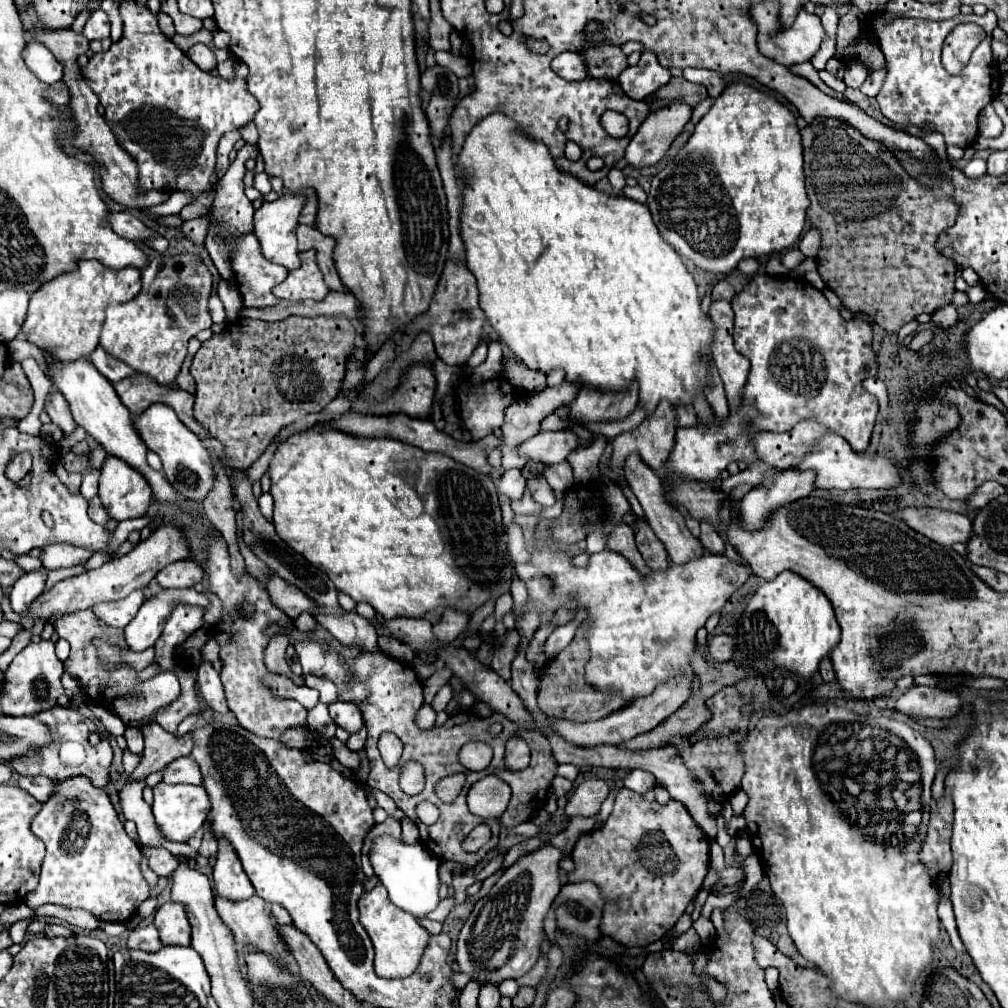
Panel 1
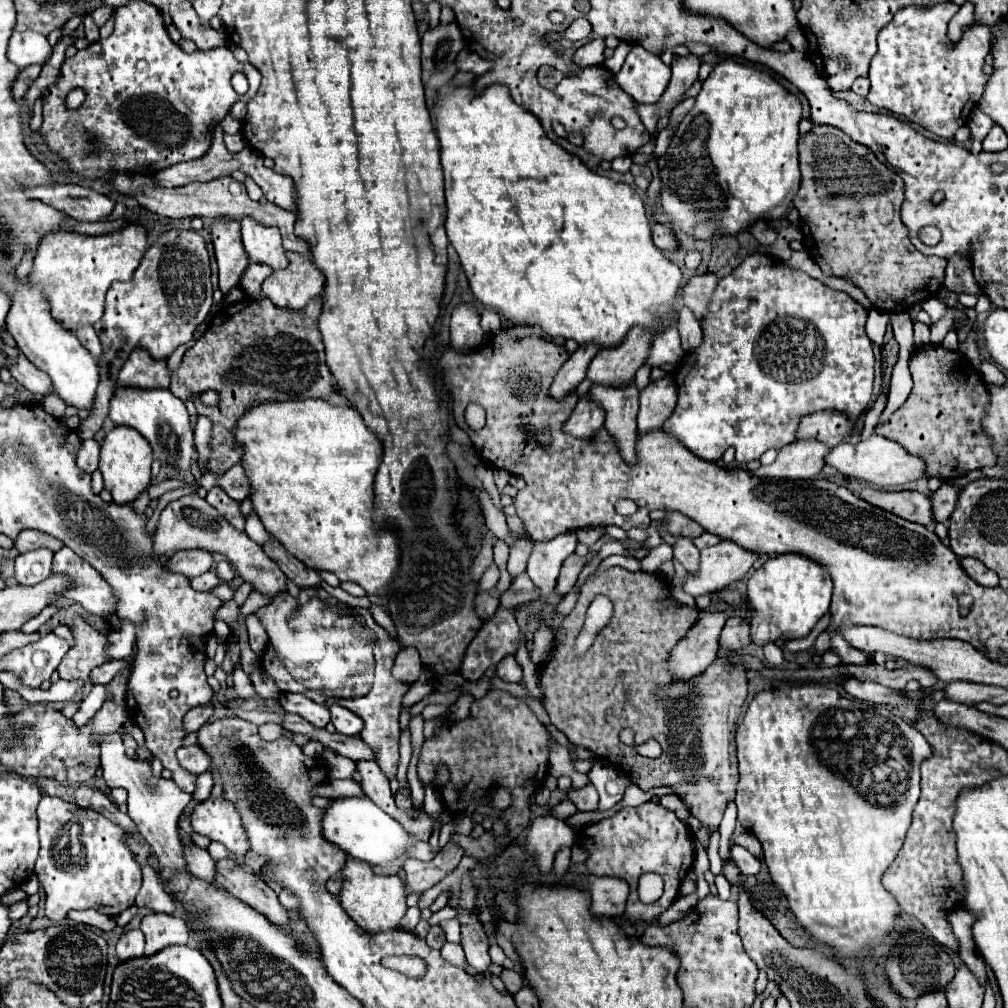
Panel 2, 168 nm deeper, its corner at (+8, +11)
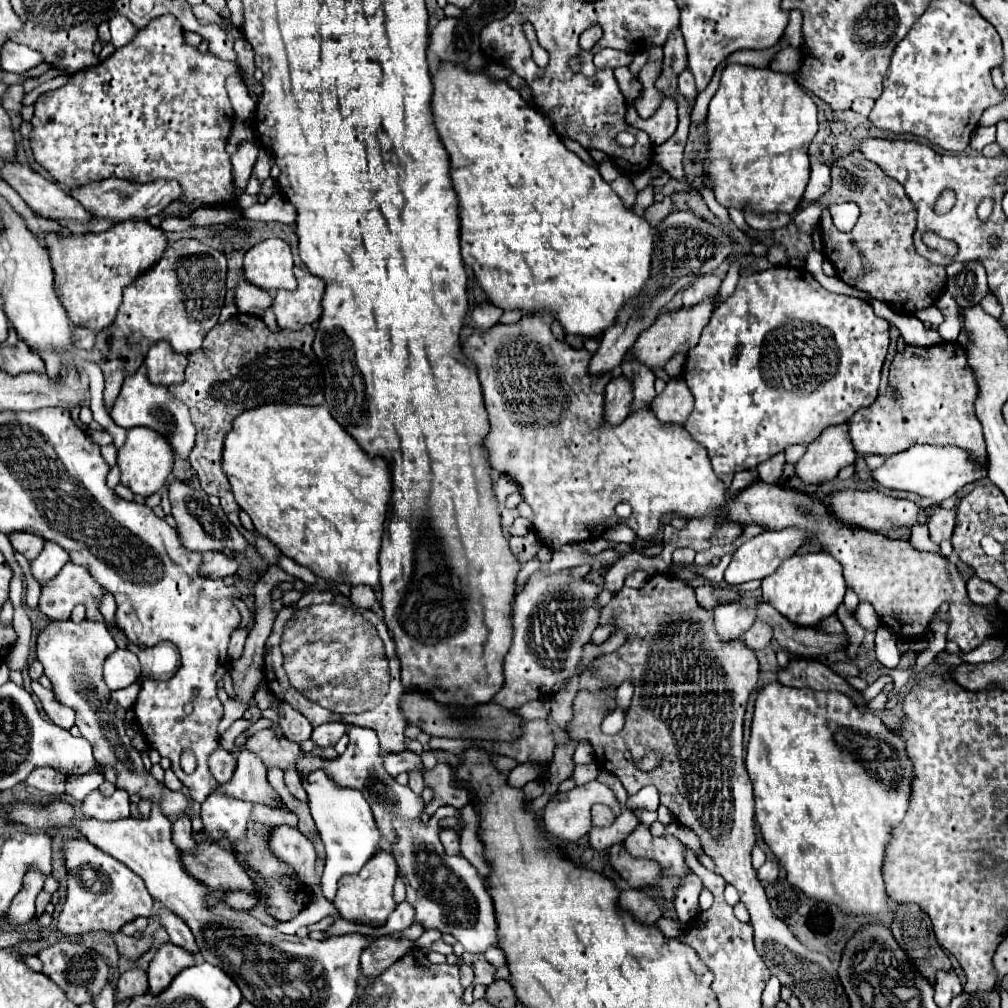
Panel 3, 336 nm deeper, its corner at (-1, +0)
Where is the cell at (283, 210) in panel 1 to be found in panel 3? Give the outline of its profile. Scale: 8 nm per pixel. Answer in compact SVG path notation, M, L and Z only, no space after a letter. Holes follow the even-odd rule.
M279 238L253 246L243 258L243 278L263 290L295 290L291 248Z

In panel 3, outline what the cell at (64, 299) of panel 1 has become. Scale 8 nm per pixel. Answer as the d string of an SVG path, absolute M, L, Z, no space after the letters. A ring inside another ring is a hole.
M125 220L101 234L59 236L57 232L47 232L45 244L55 272L55 294L71 322L101 332L111 326L121 306L123 288L159 262L167 246L167 236L147 220Z

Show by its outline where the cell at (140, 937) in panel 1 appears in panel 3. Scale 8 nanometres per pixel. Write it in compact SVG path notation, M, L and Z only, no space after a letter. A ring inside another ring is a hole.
M133 968L133 970L127 970L119 982L117 982L117 988L115 988L115 998L117 1002L123 1002L123 1000L131 1000L133 996L141 996L143 990L147 990L147 974L139 968Z

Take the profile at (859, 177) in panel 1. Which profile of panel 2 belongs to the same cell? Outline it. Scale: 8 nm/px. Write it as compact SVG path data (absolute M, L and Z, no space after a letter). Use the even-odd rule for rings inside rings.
M814 125L810 133L800 137L800 171L802 183L794 197L794 207L800 213L800 231L804 249L814 263L826 273L850 281L866 293L872 307L888 313L910 311L916 303L936 297L944 285L946 259L922 255L908 237L908 227L900 219L900 207L904 203L902 177L880 163L876 155L868 155L870 149L852 141L842 129L832 125Z

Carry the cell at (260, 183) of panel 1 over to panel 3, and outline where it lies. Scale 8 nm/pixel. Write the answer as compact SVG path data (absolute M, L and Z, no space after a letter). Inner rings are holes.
M239 144L237 152L231 154L231 164L233 164L233 178L235 178L235 186L237 188L245 188L249 182L249 176L253 172L253 166L257 161L260 147L255 144Z

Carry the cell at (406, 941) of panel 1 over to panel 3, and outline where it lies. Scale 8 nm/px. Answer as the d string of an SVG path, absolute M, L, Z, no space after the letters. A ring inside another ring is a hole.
M379 850L375 852L375 856L371 856L367 866L363 866L357 874L345 874L339 878L339 890L333 904L347 922L361 920L361 922L385 924L385 920L397 906L393 902L395 878L397 878L397 866L395 866L393 856L385 850Z

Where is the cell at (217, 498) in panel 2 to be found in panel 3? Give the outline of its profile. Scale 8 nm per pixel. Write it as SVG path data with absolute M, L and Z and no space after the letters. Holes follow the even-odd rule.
M239 314L231 316L225 322L219 322L205 338L203 346L195 352L189 352L189 366L185 370L185 380L177 386L169 386L169 392L187 404L191 412L191 422L197 430L195 446L189 454L189 462L199 476L201 488L209 496L219 496L221 508L235 528L251 536L239 522L239 506L233 498L231 486L221 470L223 440L231 430L233 420L255 406L261 404L303 404L319 406L323 404L323 374L321 366L313 354L313 326L305 326L299 332L281 330L271 332L261 318Z

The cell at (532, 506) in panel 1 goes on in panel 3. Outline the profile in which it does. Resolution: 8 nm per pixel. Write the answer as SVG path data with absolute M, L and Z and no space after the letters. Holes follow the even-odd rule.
M519 516L517 520L514 520L513 526L509 528L509 532L511 532L513 536L525 536L525 534L531 532L531 522L525 520L524 517Z

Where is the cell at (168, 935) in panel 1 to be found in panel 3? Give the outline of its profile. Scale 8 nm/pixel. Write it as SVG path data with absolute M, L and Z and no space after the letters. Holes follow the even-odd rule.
M175 944L161 946L149 966L149 992L161 994L165 988L169 988L175 974L193 964L197 964L197 960L193 954L187 954L187 950L179 950Z

